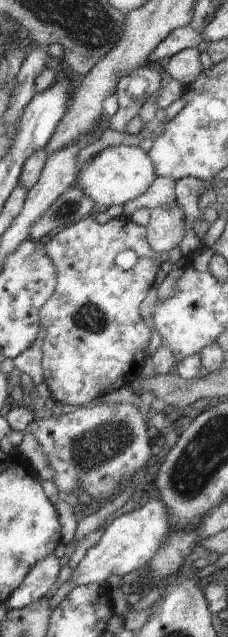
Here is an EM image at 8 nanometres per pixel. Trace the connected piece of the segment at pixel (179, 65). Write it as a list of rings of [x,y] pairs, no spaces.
[[[198,48],[185,49],[165,61],[162,68],[170,73],[172,79],[186,87],[204,72],[200,62],[200,53]]]

